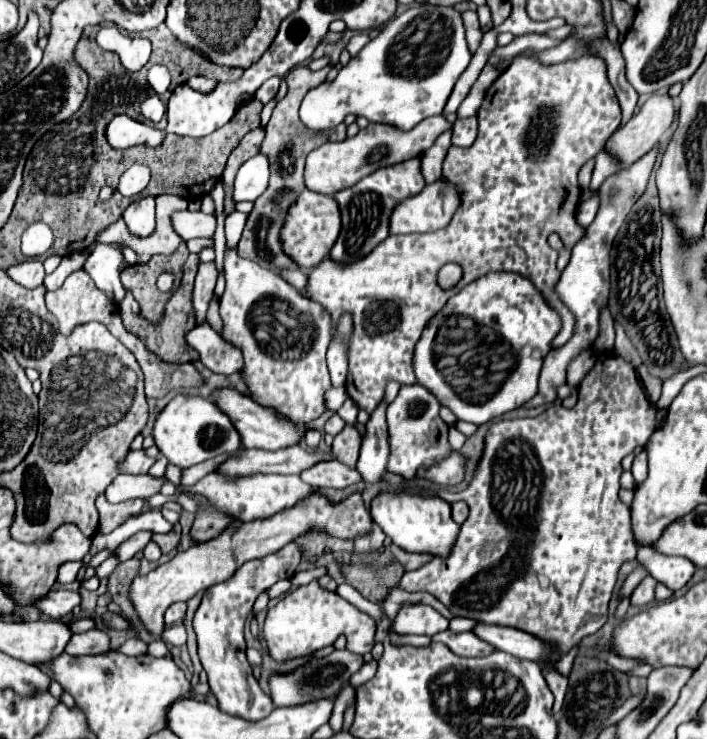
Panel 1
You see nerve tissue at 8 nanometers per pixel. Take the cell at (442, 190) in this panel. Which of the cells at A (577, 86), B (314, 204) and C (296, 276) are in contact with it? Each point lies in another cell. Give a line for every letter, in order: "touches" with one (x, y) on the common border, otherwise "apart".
A: touches (450, 220)
B: apart
C: apart

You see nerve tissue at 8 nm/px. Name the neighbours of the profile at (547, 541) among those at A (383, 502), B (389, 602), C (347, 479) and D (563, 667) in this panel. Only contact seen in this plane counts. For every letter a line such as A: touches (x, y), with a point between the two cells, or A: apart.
A: touches (452, 548)
B: touches (428, 593)
C: apart
D: touches (558, 659)

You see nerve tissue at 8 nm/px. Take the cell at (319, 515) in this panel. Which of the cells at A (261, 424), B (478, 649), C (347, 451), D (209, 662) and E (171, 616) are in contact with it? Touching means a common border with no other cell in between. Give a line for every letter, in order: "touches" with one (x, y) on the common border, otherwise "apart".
A: apart
B: apart
C: apart
D: touches (250, 560)
E: touches (168, 608)

